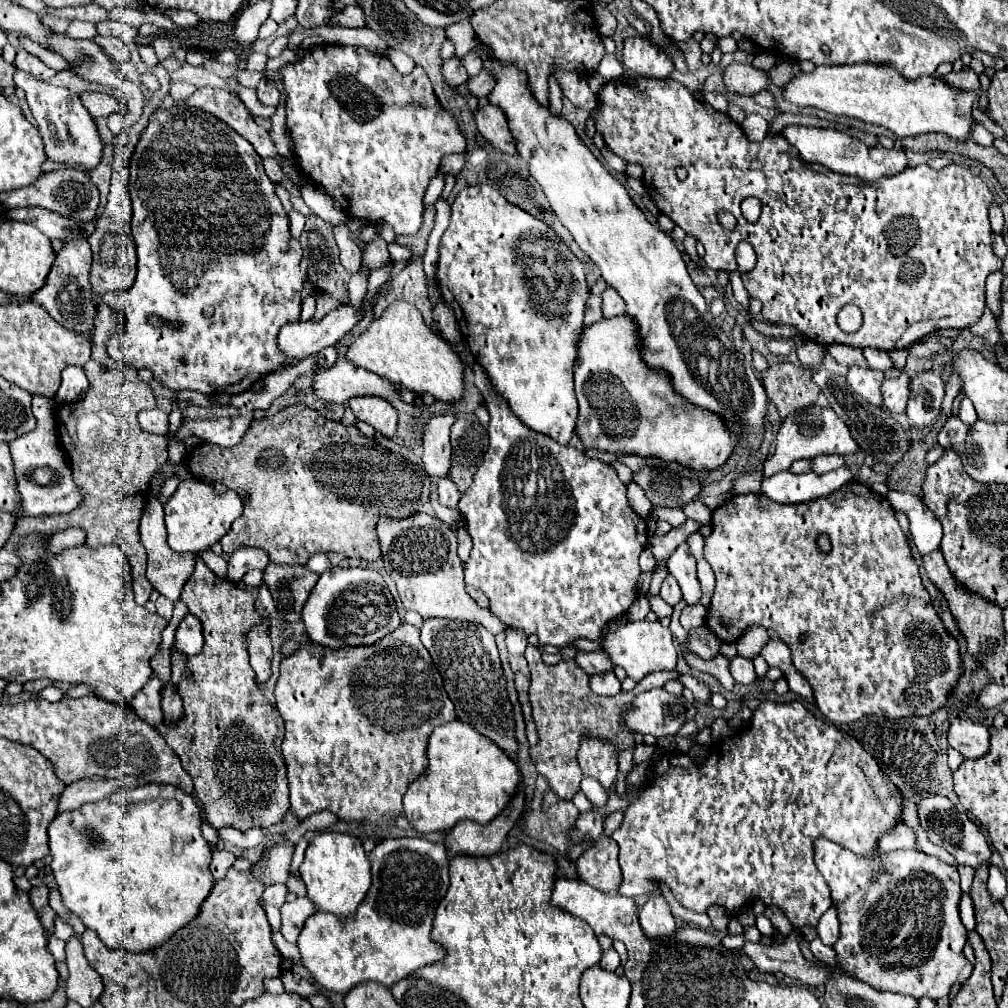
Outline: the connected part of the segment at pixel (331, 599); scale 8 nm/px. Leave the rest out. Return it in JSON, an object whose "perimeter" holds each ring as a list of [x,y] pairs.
{"perimeter":[[[330,567],[324,571],[302,609],[302,619],[308,637],[330,649],[374,645],[402,623],[384,577],[370,567]]]}

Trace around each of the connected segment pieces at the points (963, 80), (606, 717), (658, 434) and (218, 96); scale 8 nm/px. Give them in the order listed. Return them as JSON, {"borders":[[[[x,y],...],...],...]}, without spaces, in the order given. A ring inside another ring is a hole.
{"borders":[[[[964,67],[960,73],[948,73],[948,75],[944,75],[942,77],[946,83],[950,83],[950,85],[954,85],[954,87],[960,87],[960,89],[968,89],[968,91],[974,91],[974,93],[978,93],[980,95],[980,111],[984,113],[984,109],[986,109],[986,105],[988,105],[988,95],[986,95],[986,91],[982,89],[982,85],[980,85],[980,81],[978,81],[978,75],[970,69],[970,67]]],[[[534,645],[526,647],[526,659],[530,667],[530,703],[532,715],[538,727],[540,741],[530,749],[532,761],[540,775],[544,775],[552,787],[552,791],[562,799],[572,799],[580,791],[582,769],[578,765],[578,749],[584,735],[600,737],[602,741],[612,741],[620,751],[634,749],[634,737],[622,727],[624,709],[628,709],[628,701],[632,701],[638,693],[662,687],[670,679],[678,679],[678,671],[658,671],[646,675],[630,693],[618,693],[614,697],[600,697],[592,693],[588,685],[588,675],[576,665],[576,661],[566,659],[556,665],[546,665],[542,661],[540,649]]],[[[620,315],[582,327],[576,347],[578,421],[574,431],[586,449],[676,461],[694,471],[714,471],[726,463],[736,447],[736,439],[720,417],[688,403],[672,391],[670,379],[664,373],[644,365],[632,317]]],[[[204,87],[204,89],[198,89],[196,93],[192,93],[186,99],[186,105],[214,113],[218,119],[228,123],[236,133],[240,133],[244,139],[248,139],[262,159],[278,157],[276,147],[274,147],[272,139],[268,137],[268,131],[254,123],[250,111],[244,107],[244,103],[234,93]]]]}

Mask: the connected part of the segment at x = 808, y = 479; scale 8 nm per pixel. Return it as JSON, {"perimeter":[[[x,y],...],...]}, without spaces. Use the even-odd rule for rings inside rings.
{"perimeter":[[[840,467],[824,475],[816,475],[812,471],[802,475],[780,471],[762,481],[762,493],[766,493],[776,503],[808,503],[816,497],[826,497],[828,493],[834,493],[852,479],[854,475],[848,467]]]}

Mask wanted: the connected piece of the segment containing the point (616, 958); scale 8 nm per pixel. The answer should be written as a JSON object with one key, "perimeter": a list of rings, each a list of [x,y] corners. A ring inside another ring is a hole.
{"perimeter":[[[616,949],[604,951],[604,955],[602,955],[602,959],[600,959],[598,965],[600,965],[602,969],[606,969],[606,971],[616,971],[616,967],[620,965],[620,955],[618,955],[618,951],[616,951]]]}

